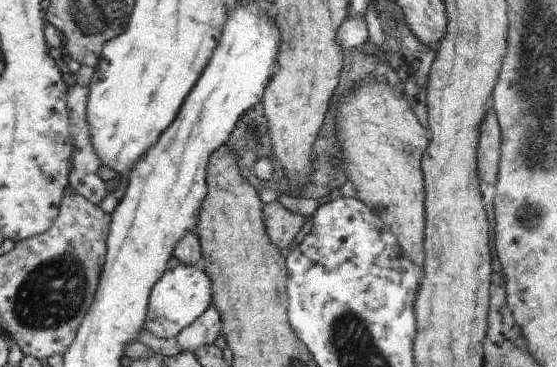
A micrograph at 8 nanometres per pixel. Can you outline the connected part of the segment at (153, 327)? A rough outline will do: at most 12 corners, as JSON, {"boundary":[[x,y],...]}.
{"boundary":[[178,264],[152,287],[143,328],[175,337],[212,303],[202,268]]}

